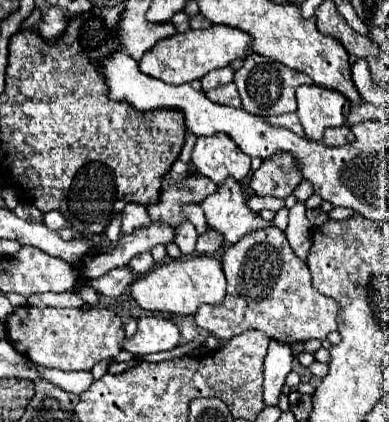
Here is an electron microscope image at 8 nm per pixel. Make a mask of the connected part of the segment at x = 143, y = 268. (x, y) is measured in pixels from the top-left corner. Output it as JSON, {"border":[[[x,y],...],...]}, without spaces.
{"border":[[[143,252],[143,254],[137,254],[129,262],[129,266],[131,266],[131,270],[135,270],[135,274],[147,274],[155,266],[155,260],[153,260],[151,252]]]}

